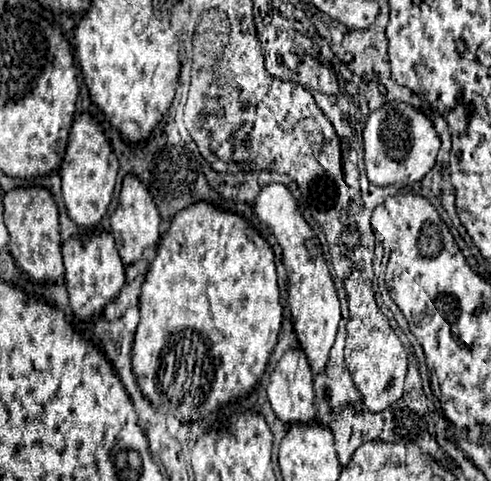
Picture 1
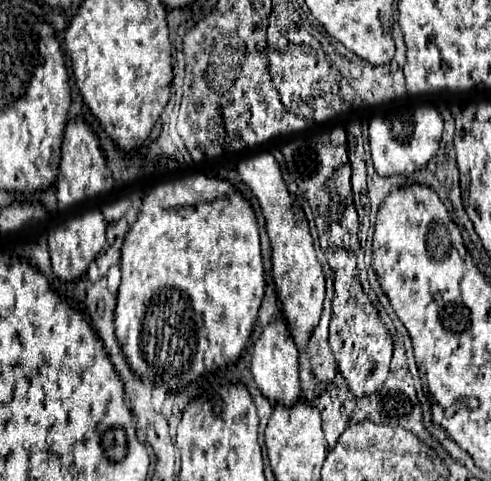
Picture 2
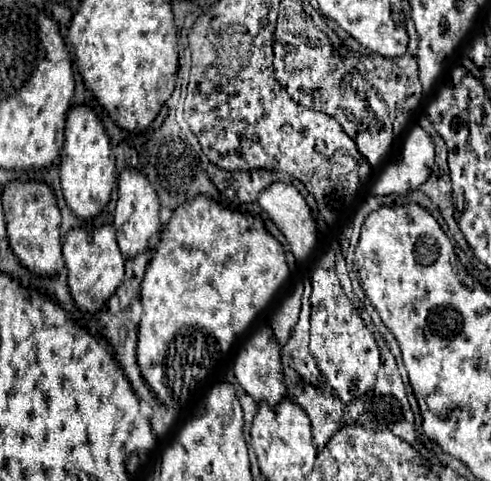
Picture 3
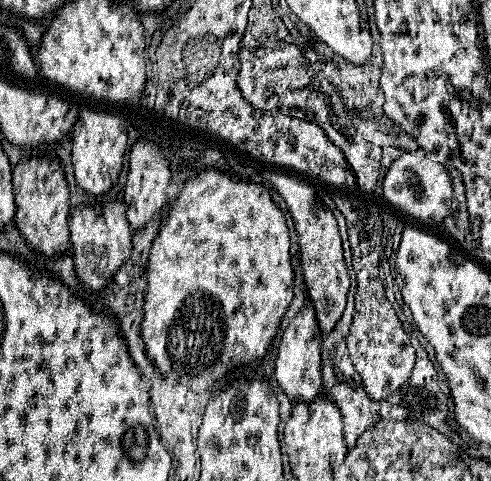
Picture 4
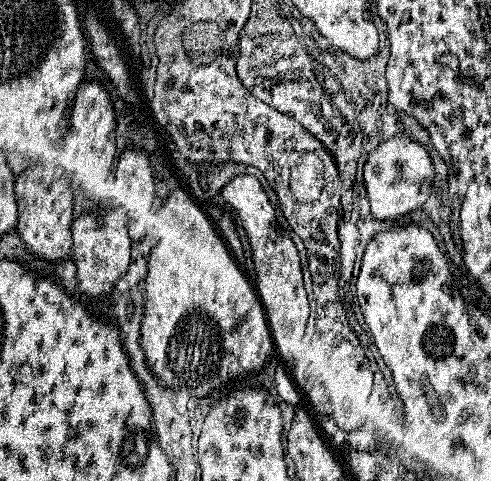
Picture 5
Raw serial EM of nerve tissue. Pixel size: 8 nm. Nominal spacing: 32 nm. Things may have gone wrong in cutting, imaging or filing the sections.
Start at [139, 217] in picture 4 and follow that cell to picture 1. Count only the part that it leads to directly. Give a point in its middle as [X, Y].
[135, 224]

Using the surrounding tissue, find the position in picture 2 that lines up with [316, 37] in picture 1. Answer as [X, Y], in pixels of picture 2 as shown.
[332, 66]

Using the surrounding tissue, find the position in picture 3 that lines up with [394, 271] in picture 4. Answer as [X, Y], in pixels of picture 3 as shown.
[352, 273]

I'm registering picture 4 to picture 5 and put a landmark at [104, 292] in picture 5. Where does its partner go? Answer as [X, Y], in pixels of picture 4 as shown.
[104, 282]

